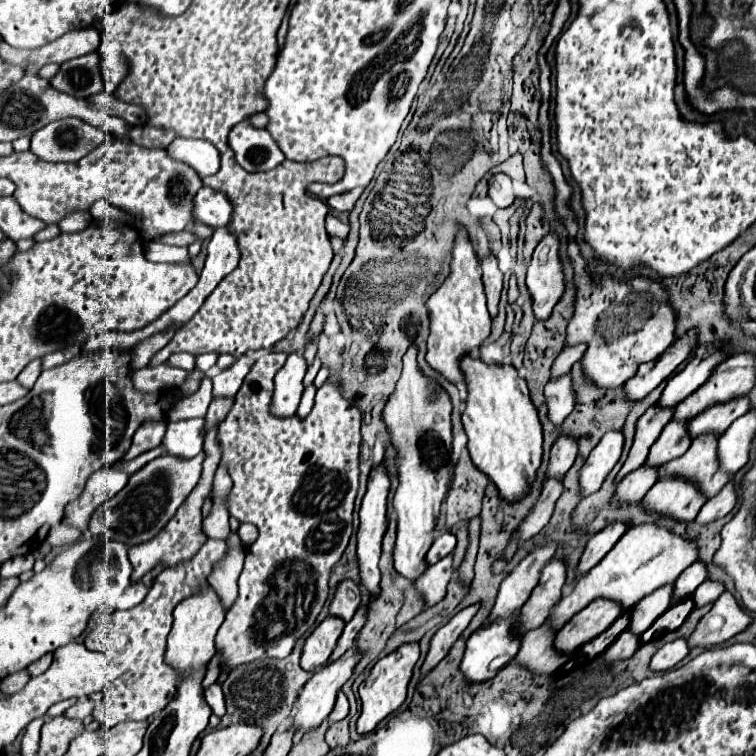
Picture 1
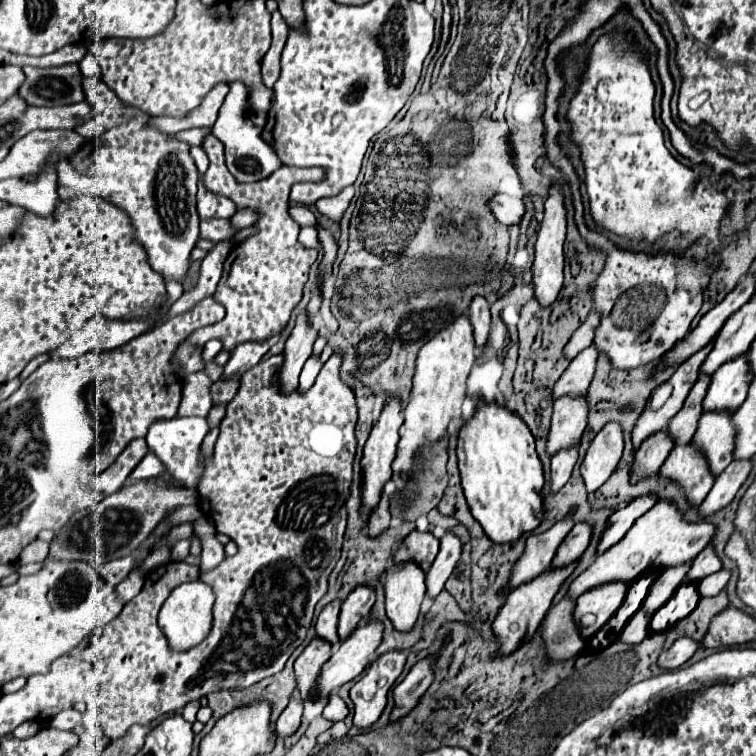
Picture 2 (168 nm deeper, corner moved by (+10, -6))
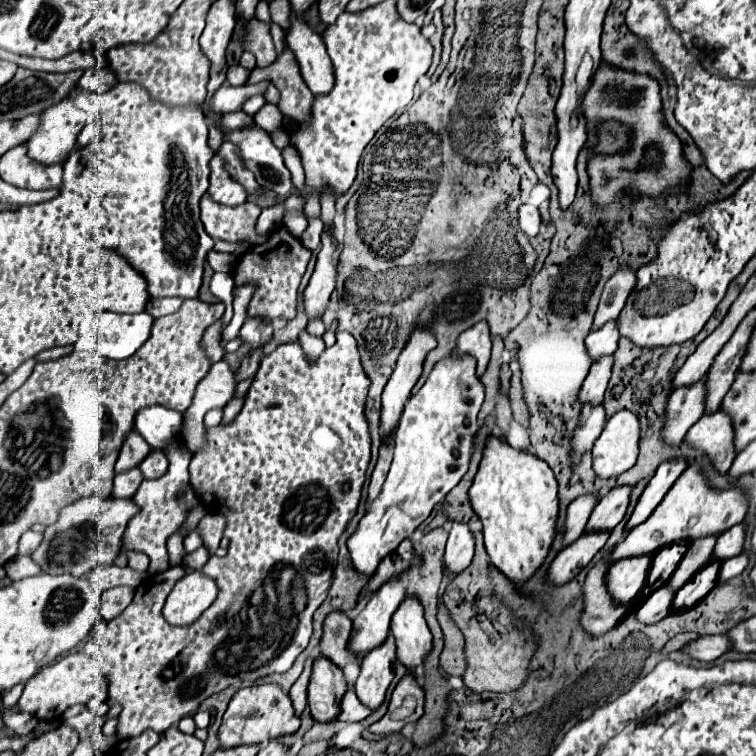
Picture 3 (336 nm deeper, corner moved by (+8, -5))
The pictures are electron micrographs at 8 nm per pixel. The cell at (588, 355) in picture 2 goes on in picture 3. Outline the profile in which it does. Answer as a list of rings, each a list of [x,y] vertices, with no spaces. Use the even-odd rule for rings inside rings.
[[[616,320],[606,322],[600,330],[590,332],[588,338],[586,338],[586,348],[588,348],[590,358],[596,360],[600,356],[614,354],[618,340],[620,340],[620,332],[618,332],[618,326],[616,326]]]

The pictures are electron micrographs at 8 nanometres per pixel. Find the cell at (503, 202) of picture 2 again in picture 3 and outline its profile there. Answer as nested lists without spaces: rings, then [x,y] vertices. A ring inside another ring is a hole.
[[[522,204],[520,210],[518,210],[518,222],[520,222],[520,228],[532,238],[540,232],[540,226],[542,226],[542,218],[540,218],[540,212],[536,206],[530,206],[530,204]]]

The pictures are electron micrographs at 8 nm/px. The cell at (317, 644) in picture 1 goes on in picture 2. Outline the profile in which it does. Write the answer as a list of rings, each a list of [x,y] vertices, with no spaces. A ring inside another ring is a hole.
[[[314,637],[306,649],[302,651],[302,655],[296,659],[294,663],[294,673],[296,673],[296,683],[298,683],[298,691],[302,693],[302,699],[306,699],[314,687],[314,681],[320,673],[320,667],[330,659],[332,655],[332,645],[326,643],[324,639]]]

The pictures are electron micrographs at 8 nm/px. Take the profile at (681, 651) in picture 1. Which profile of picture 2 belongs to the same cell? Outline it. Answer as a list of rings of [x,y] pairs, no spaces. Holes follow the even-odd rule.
[[[688,637],[676,639],[668,651],[662,651],[662,655],[658,657],[658,665],[662,669],[678,669],[680,665],[684,665],[694,655],[696,649],[698,649],[696,641],[692,641]]]

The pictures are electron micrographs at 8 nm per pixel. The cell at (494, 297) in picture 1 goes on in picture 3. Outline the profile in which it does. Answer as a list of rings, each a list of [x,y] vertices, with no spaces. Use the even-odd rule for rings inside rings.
[[[478,322],[476,326],[472,326],[460,334],[458,344],[456,344],[456,354],[474,356],[476,358],[476,376],[480,378],[490,360],[490,346],[492,346],[492,338],[488,334],[488,324]]]

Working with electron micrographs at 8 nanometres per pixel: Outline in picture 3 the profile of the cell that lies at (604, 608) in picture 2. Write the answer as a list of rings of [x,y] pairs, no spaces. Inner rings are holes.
[[[652,554],[646,556],[632,556],[632,558],[622,558],[616,560],[608,574],[606,574],[606,582],[608,582],[608,590],[612,594],[612,598],[620,604],[634,600],[640,590],[646,584],[646,576],[650,570],[650,562]]]

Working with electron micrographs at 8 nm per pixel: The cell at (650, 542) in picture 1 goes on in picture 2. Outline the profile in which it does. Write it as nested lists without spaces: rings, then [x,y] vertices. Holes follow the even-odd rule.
[[[658,501],[650,511],[646,511],[640,519],[636,519],[636,523],[630,527],[630,531],[624,535],[622,541],[618,541],[606,553],[598,555],[596,561],[572,581],[566,597],[578,599],[582,593],[598,585],[606,585],[612,581],[632,583],[644,573],[662,571],[668,567],[678,567],[682,563],[688,563],[710,543],[712,535],[714,535],[714,525],[710,525],[708,521],[686,523],[682,521],[680,511],[672,503]]]

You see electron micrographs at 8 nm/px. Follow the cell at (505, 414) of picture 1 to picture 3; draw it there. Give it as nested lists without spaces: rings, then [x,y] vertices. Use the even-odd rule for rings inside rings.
[[[490,438],[470,488],[470,502],[484,524],[484,546],[490,564],[524,596],[522,586],[544,564],[558,532],[558,482],[550,466],[534,454],[518,452],[506,442]]]

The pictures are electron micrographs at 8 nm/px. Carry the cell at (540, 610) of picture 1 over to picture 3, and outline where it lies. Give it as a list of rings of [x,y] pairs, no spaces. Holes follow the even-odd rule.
[[[620,486],[608,490],[600,502],[596,504],[586,530],[612,530],[626,514],[626,508],[630,504],[632,486]]]

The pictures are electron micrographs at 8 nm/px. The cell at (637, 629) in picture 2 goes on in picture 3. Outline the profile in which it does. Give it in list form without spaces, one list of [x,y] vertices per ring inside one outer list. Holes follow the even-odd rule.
[[[668,584],[660,586],[648,598],[644,598],[640,608],[636,610],[636,618],[644,624],[654,624],[654,622],[666,618],[672,612],[674,596],[676,596],[676,592]]]

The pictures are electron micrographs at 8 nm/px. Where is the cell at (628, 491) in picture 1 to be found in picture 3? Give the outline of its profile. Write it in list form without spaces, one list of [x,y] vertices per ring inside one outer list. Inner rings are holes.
[[[704,378],[696,384],[682,386],[672,392],[668,400],[668,412],[666,412],[666,424],[664,424],[664,442],[668,444],[680,444],[684,434],[694,426],[694,422],[700,420],[704,414]]]

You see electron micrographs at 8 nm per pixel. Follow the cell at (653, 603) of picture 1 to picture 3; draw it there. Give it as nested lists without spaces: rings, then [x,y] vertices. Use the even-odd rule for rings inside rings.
[[[718,534],[712,536],[712,538],[702,538],[700,542],[694,542],[694,544],[688,546],[688,552],[684,554],[684,558],[678,564],[678,568],[674,570],[674,574],[668,580],[668,584],[674,590],[682,588],[700,568],[704,568],[710,562],[712,550],[716,546],[716,538],[718,538]]]

